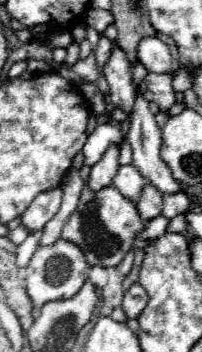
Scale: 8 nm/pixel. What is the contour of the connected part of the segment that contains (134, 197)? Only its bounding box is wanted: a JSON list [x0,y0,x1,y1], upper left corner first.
[113,165,143,201]

